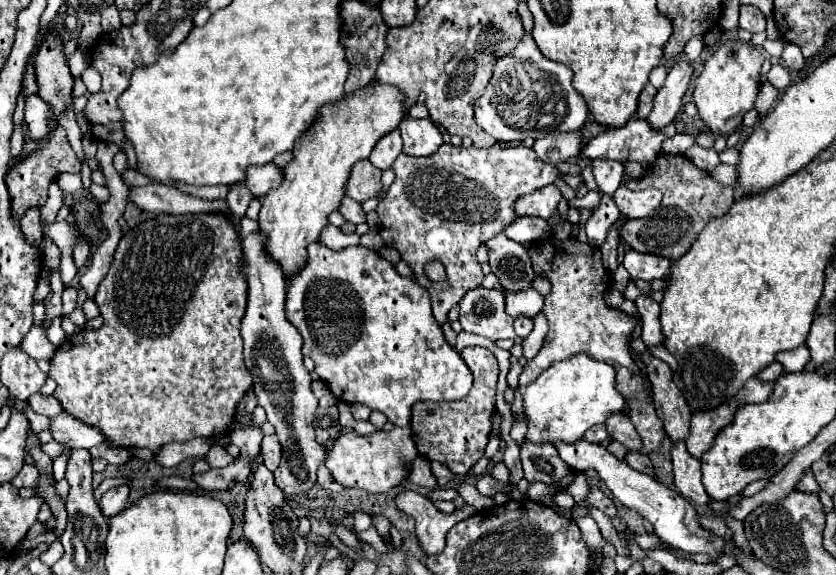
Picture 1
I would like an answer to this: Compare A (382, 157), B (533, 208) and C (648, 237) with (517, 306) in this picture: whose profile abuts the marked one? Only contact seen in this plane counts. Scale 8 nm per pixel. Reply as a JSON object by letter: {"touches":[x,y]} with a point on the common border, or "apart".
{"A":"apart","B":"apart","C":"apart"}

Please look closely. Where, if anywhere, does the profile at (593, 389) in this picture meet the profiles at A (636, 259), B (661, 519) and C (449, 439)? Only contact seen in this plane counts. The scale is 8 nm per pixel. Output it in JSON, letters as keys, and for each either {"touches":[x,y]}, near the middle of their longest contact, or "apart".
{"A":"apart","B":{"touches":[566,442]},"C":"apart"}

